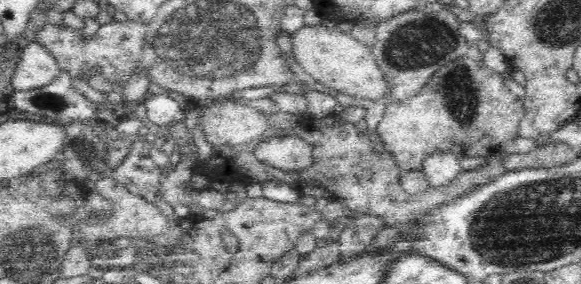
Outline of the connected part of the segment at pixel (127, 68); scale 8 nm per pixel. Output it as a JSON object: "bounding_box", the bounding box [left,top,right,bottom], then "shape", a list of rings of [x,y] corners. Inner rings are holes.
{"bounding_box":[35,19,148,82],"shape":[[[128,19],[124,22],[117,22],[112,20],[110,24],[100,27],[96,35],[87,43],[82,39],[82,34],[70,28],[46,25],[38,31],[35,39],[55,54],[61,71],[69,70],[73,77],[77,77],[81,72],[87,72],[89,75],[89,71],[98,67],[111,82],[112,76],[115,74],[123,76],[123,73],[129,73],[140,60],[147,28],[148,24],[143,21]]]}

